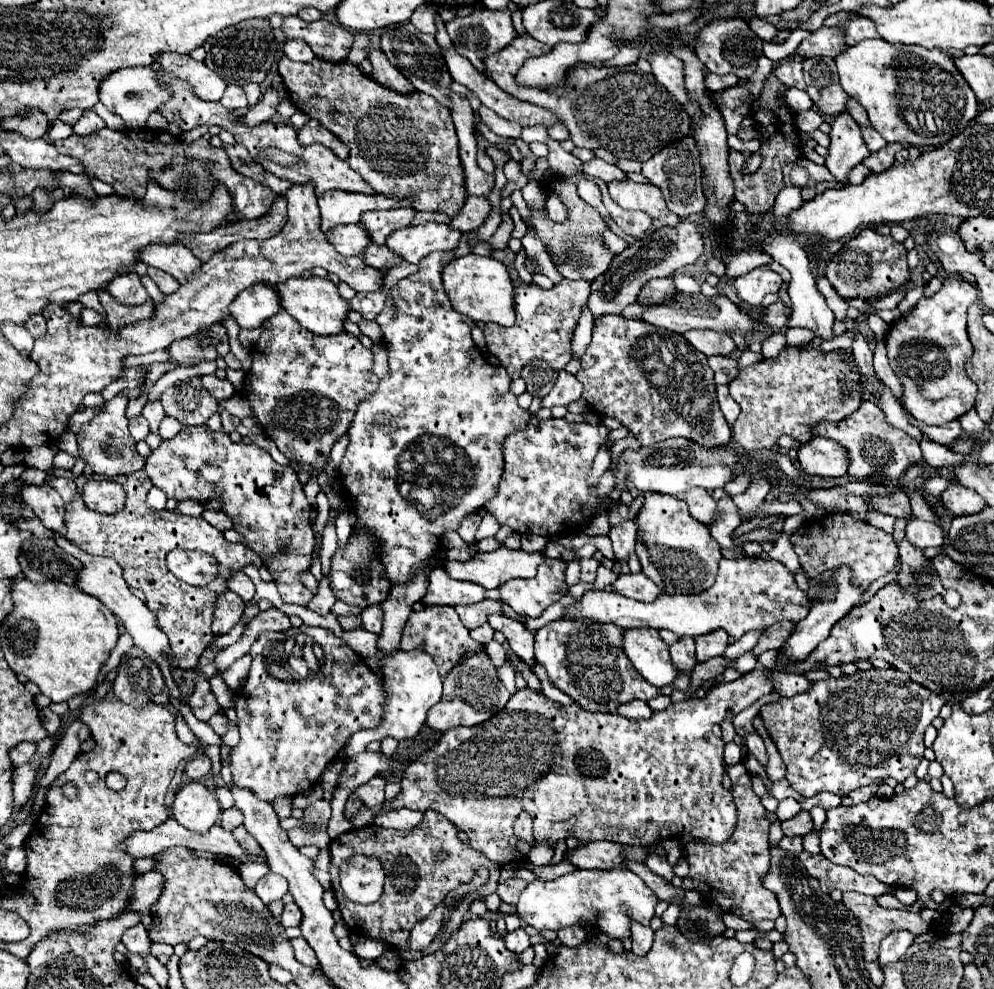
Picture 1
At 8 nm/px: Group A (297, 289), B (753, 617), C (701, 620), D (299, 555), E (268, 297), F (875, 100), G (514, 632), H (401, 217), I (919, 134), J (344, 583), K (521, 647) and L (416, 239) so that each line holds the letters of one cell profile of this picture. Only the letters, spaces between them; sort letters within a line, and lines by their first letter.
A
B C
D
E
F I
G K
H
J
L

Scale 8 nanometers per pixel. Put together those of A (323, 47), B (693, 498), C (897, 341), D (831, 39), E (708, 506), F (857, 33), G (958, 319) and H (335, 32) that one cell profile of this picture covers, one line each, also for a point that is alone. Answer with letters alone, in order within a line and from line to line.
A H
B E
C G
D
F

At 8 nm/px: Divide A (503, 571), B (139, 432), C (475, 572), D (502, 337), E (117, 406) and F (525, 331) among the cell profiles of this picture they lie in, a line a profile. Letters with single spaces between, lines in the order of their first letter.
A C
B
D F
E

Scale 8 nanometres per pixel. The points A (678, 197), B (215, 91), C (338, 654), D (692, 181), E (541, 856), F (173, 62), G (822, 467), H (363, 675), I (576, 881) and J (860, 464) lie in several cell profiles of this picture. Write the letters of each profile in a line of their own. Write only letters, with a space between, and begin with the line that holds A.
A D
B F
C H
E
G
I
J

